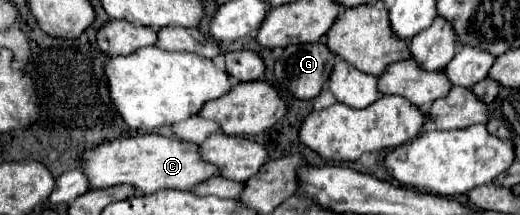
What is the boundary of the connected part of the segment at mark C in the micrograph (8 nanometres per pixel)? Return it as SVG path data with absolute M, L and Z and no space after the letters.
M145 134L137 138L119 138L97 148L91 148L83 156L83 166L87 178L93 188L115 186L115 184L131 184L139 194L151 194L163 188L179 188L191 190L199 182L205 182L213 176L219 176L219 168L215 172L213 164L207 164L201 158L199 144L183 142L159 134Z

